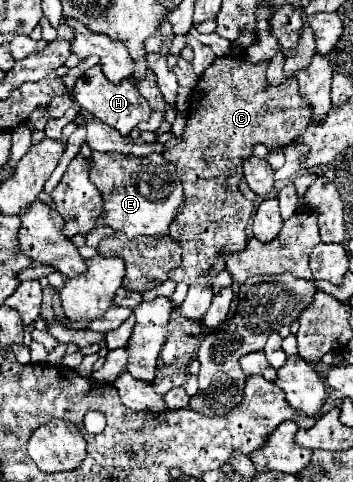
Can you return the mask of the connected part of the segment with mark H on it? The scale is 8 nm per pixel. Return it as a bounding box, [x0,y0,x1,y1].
[74,65,150,137]

